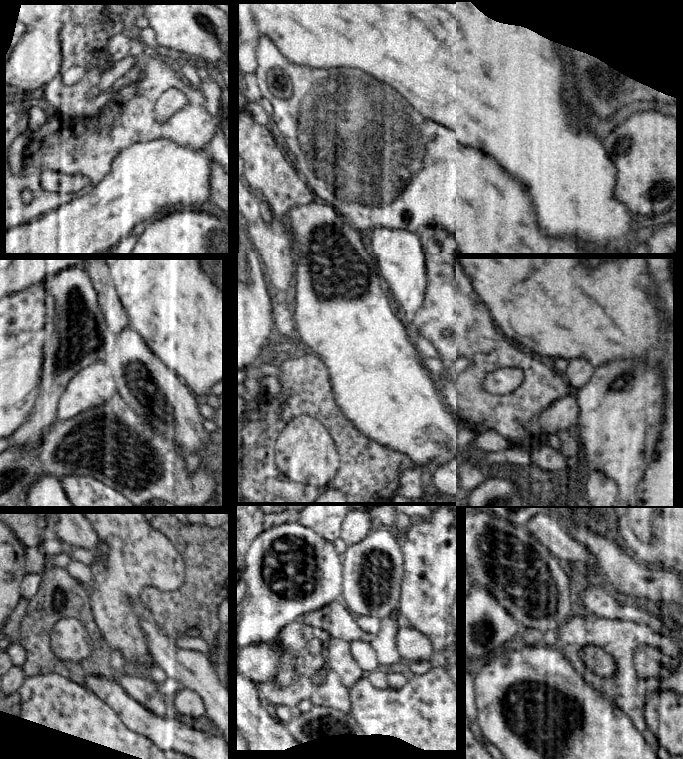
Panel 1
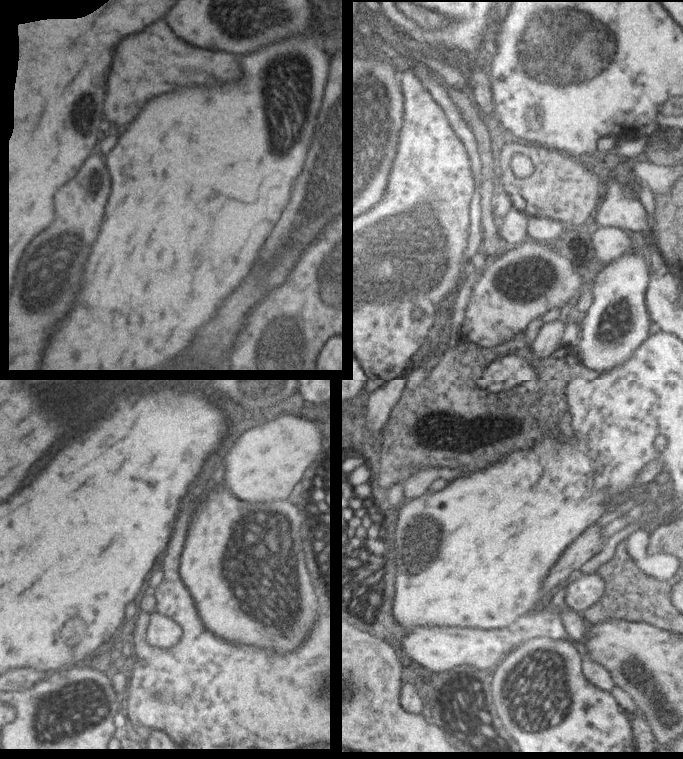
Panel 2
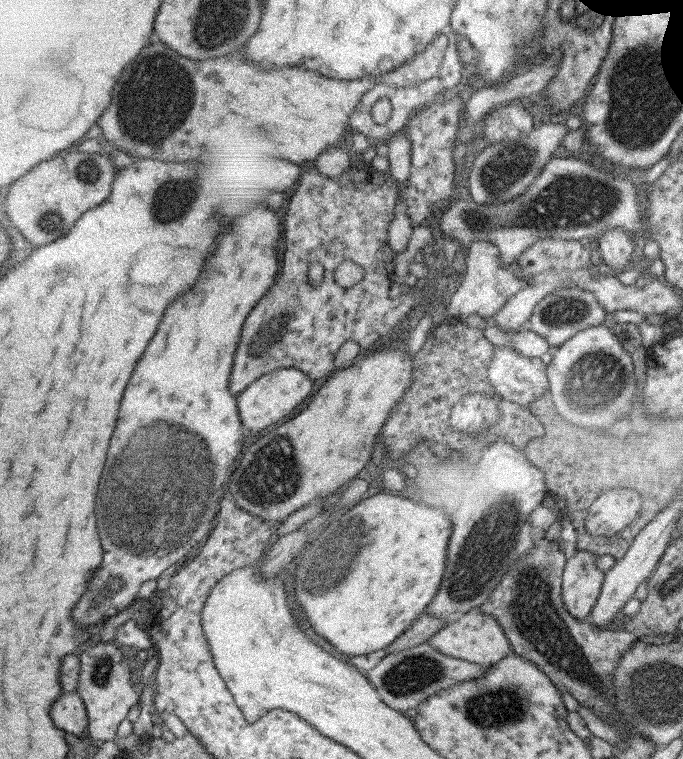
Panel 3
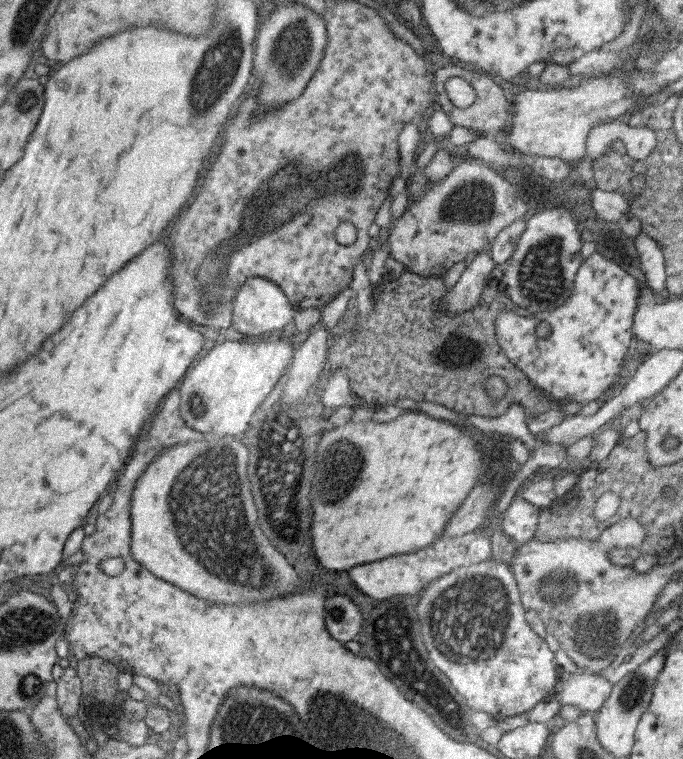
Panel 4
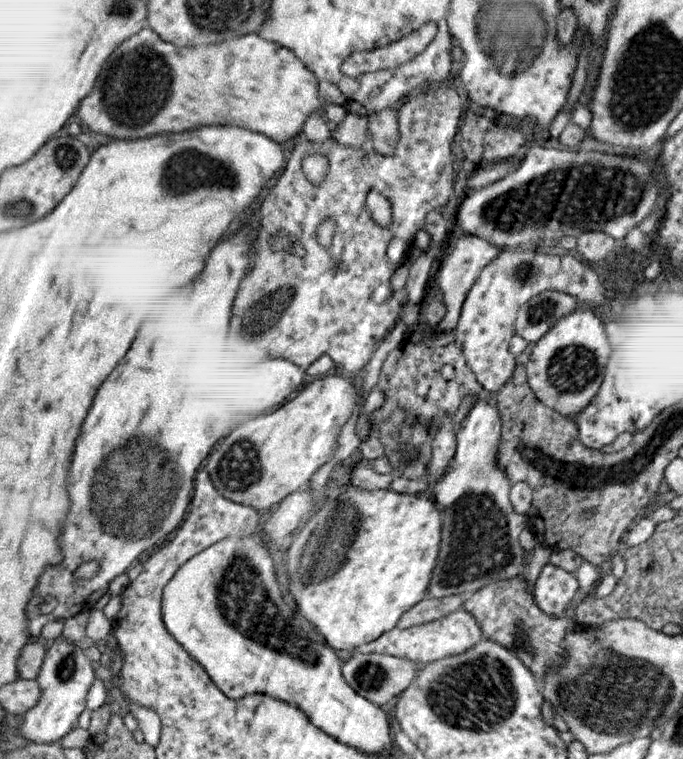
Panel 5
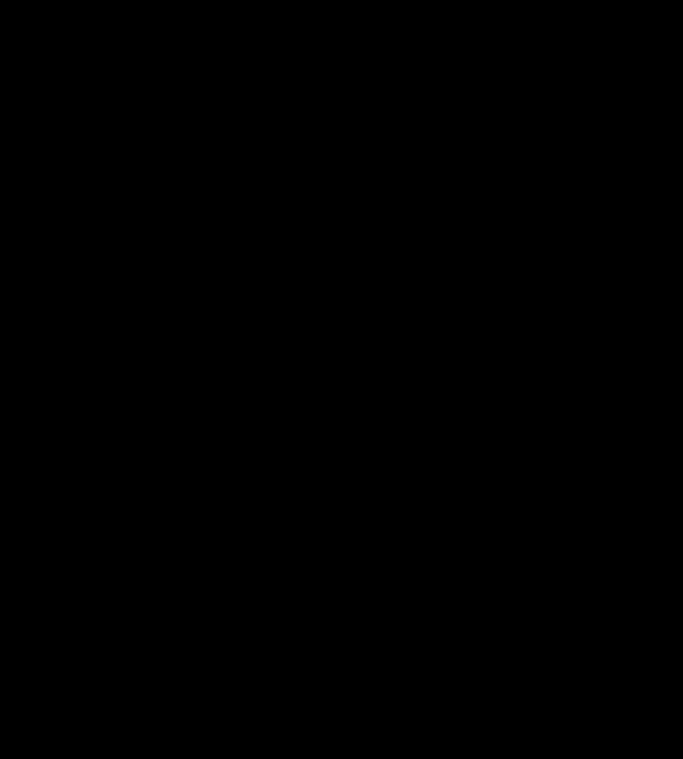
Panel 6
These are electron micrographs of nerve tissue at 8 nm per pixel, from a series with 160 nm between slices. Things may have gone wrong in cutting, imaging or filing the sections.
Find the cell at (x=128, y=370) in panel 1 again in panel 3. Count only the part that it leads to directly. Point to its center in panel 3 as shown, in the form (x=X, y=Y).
(x=490, y=531)

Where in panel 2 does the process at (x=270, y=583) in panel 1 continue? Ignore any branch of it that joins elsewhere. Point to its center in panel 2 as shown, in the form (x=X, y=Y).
(x=617, y=322)

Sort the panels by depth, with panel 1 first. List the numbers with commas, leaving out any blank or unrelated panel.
1, 3, 5, 4, 2

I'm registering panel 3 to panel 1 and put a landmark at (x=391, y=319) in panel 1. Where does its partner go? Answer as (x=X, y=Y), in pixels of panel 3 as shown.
(x=321, y=391)

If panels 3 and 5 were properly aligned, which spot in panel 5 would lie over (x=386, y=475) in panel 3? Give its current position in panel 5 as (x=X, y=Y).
(x=363, y=471)

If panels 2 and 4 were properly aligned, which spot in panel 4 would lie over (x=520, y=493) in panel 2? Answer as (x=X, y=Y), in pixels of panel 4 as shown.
(x=454, y=424)

